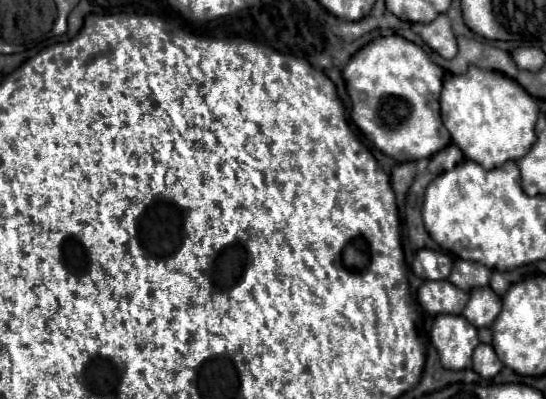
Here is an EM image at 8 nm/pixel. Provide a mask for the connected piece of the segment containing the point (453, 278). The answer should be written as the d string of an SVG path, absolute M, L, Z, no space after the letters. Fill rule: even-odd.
M458 259L454 263L454 269L452 269L452 275L448 277L448 281L464 291L470 291L476 287L486 287L490 281L490 273L492 271L488 267L484 267L482 263Z

